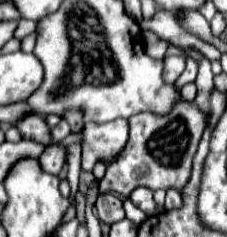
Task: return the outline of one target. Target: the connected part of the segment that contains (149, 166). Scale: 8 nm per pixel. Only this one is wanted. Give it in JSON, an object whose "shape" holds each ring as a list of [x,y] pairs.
{"shape":[[[179,102],[167,116],[153,116],[147,112],[137,114],[129,118],[129,126],[129,142],[117,160],[107,166],[105,178],[99,182],[99,192],[117,192],[121,196],[129,196],[139,186],[149,190],[175,188],[181,192],[191,178],[193,156],[205,130],[205,116],[199,112],[199,108],[193,102]]]}

